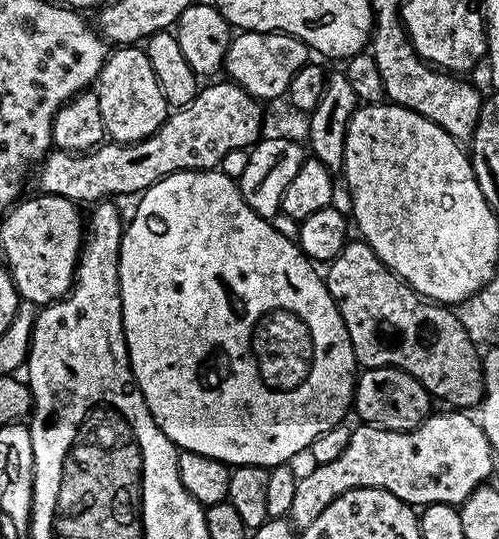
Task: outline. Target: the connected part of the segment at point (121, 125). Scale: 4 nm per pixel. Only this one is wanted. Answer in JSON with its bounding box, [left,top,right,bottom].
[96,46,168,144]

